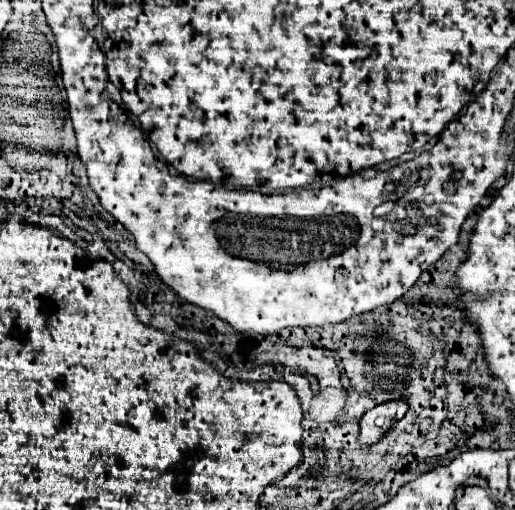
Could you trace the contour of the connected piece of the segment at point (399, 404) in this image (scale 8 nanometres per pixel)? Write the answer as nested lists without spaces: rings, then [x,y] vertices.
[[[404,397],[394,401],[384,401],[374,409],[366,411],[360,421],[360,443],[372,445],[374,441],[378,441],[378,437],[386,433],[394,425],[394,421],[402,419],[406,411],[408,411],[408,401]]]

